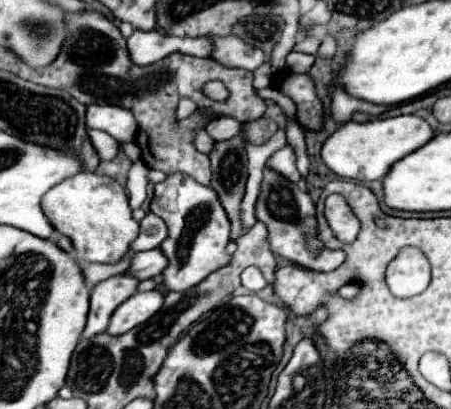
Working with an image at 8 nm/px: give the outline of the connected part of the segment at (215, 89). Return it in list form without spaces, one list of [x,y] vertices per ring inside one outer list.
[[[221,81],[207,83],[207,85],[203,87],[203,91],[205,91],[205,95],[207,95],[207,97],[211,97],[211,99],[215,99],[215,101],[227,99],[227,91],[225,91],[225,85],[223,85]]]

